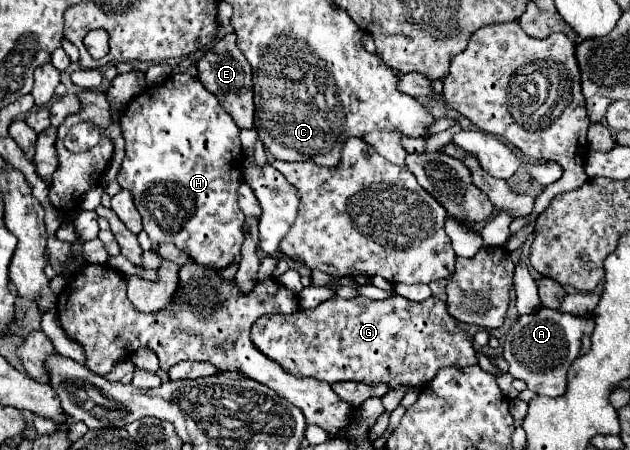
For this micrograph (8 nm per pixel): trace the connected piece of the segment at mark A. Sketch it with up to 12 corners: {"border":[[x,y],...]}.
{"border":[[540,308],[502,342],[510,374],[562,396],[590,316]]}

